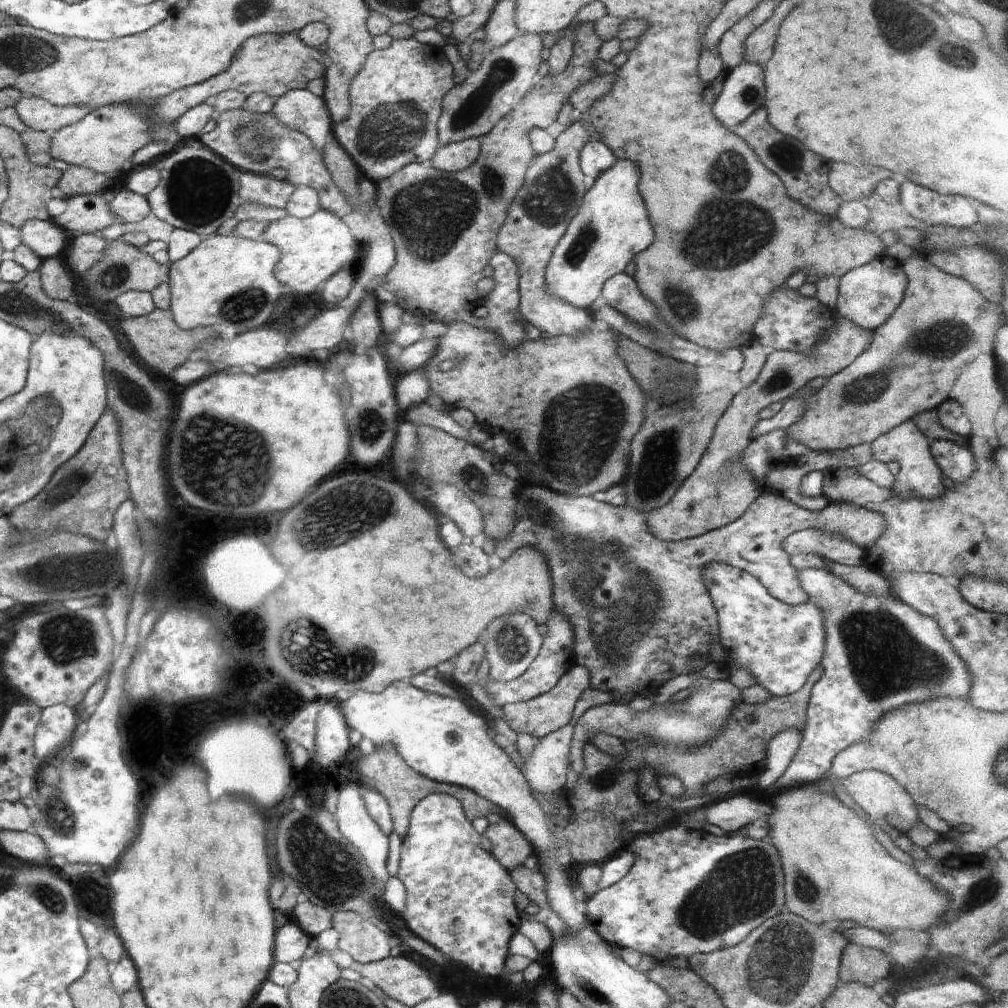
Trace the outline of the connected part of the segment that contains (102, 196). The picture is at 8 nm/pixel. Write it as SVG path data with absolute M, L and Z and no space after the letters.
M109 189L91 195L72 196L65 199L66 210L53 221L70 234L101 234L102 230L114 223L114 214L108 208L113 193Z

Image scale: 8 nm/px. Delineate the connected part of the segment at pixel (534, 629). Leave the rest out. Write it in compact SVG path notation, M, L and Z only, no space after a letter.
M522 612L504 614L502 618L490 622L490 628L486 630L488 644L485 654L489 662L490 672L487 678L489 682L510 682L528 670L544 642L544 638L538 632L538 626L540 624L532 616Z

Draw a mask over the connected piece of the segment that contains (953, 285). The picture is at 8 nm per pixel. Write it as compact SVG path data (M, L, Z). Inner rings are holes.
M911 256L900 265L908 278L908 286L898 308L882 326L872 331L868 348L852 364L829 376L824 386L812 391L806 399L804 416L788 427L788 434L810 450L840 450L860 442L872 442L880 434L904 424L908 418L920 418L920 412L932 410L934 406L937 409L948 399L960 368L968 360L972 362L976 356L991 354L994 350L996 330L1003 325L1002 320L1006 320L1000 306L988 300L984 302L974 286L934 268L927 259Z

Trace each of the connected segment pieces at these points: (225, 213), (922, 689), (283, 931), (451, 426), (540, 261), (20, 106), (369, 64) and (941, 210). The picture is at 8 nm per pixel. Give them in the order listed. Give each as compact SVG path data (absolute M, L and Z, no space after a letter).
M182 146L163 156L159 162L160 180L145 196L156 218L168 222L174 229L196 232L209 237L230 218L243 203L238 176L241 171L210 148Z
M802 570L798 572L798 582L808 594L808 600L816 604L824 616L826 652L821 660L824 673L812 686L800 748L786 767L782 778L772 786L774 790L788 790L824 779L836 754L860 740L866 740L872 732L874 722L884 712L902 708L904 704L922 704L936 698L966 700L970 694L968 668L952 650L934 618L920 614L916 608L908 606L898 597L862 594L829 570Z
M282 914L282 928L276 932L276 946L274 946L274 960L276 963L288 963L298 960L310 944L311 937L296 924L284 922Z
M426 402L410 406L406 410L405 419L410 424L414 424L416 428L419 426L432 426L433 429L440 429L446 434L454 436L454 438L460 438L460 440L472 443L470 436L468 436L468 430L458 425L450 414L444 414L442 410L434 410Z
M574 121L555 138L554 148L550 152L540 154L536 160L530 161L524 184L512 199L504 224L496 236L498 251L508 254L518 268L518 308L521 315L542 334L546 332L552 337L586 334L594 324L594 320L584 310L554 298L546 286L546 268L553 250L564 236L568 223L576 216L586 196L585 174L580 166L580 153L582 147L592 140L592 135L580 122Z
M24 95L13 106L20 120L34 131L53 135L58 130L74 124L94 110L94 106L52 106L50 102Z
M409 38L393 40L385 49L375 48L352 79L350 114L344 122L334 124L334 139L350 154L364 176L375 184L408 164L427 165L439 147L437 122L442 114L442 100L454 85L454 68L443 47L425 45L415 38Z
M912 182L900 186L900 204L910 216L930 226L950 226L960 230L976 222L976 210L966 198L940 196Z

